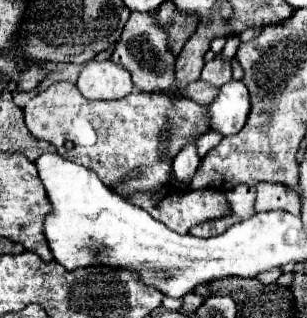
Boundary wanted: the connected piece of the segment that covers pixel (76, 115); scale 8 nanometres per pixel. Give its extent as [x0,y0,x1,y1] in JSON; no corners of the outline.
[23,81,207,197]

